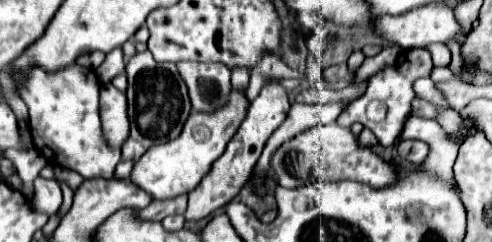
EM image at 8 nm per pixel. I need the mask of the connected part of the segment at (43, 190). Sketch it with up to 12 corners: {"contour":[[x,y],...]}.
{"contour":[[36,178],[32,208],[48,216],[62,204],[56,180]]}

